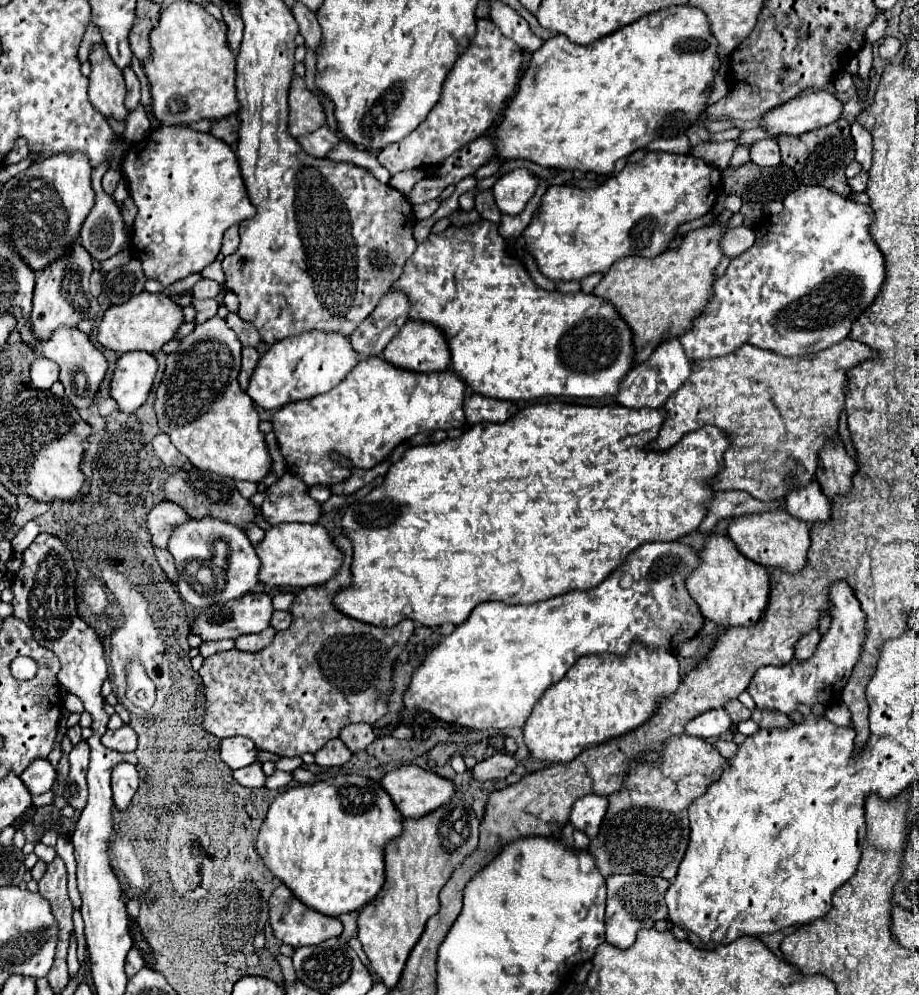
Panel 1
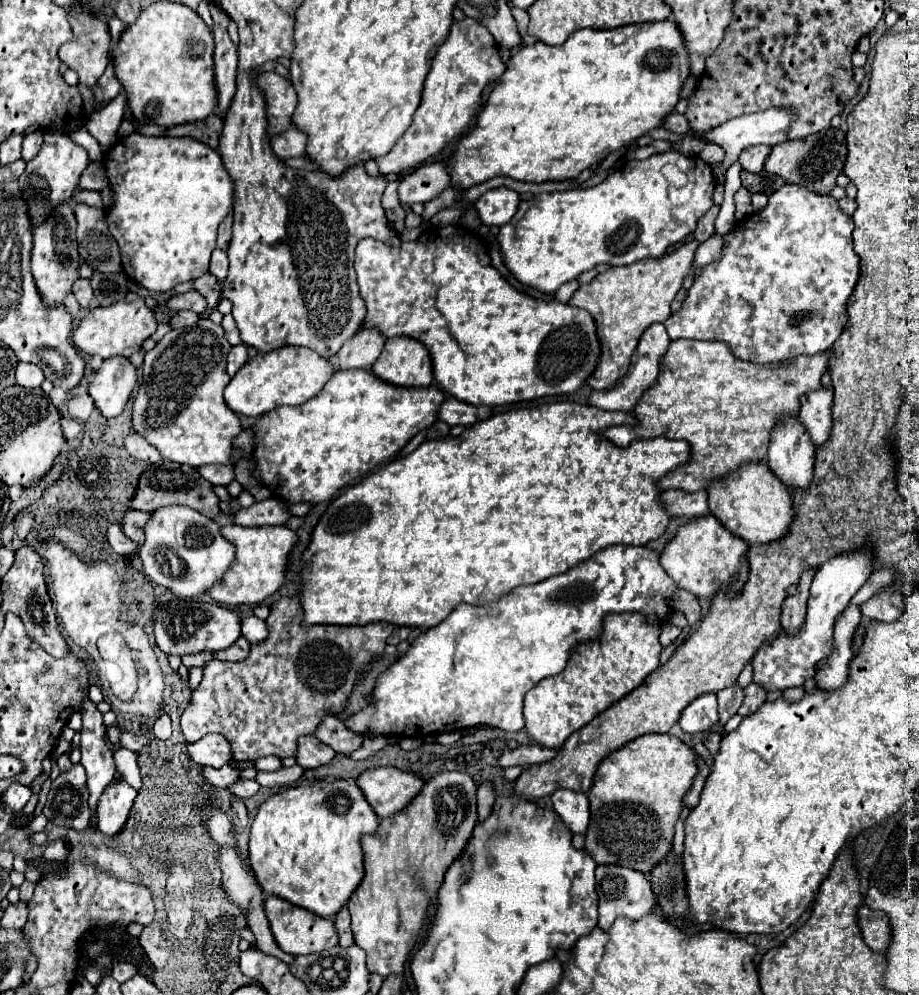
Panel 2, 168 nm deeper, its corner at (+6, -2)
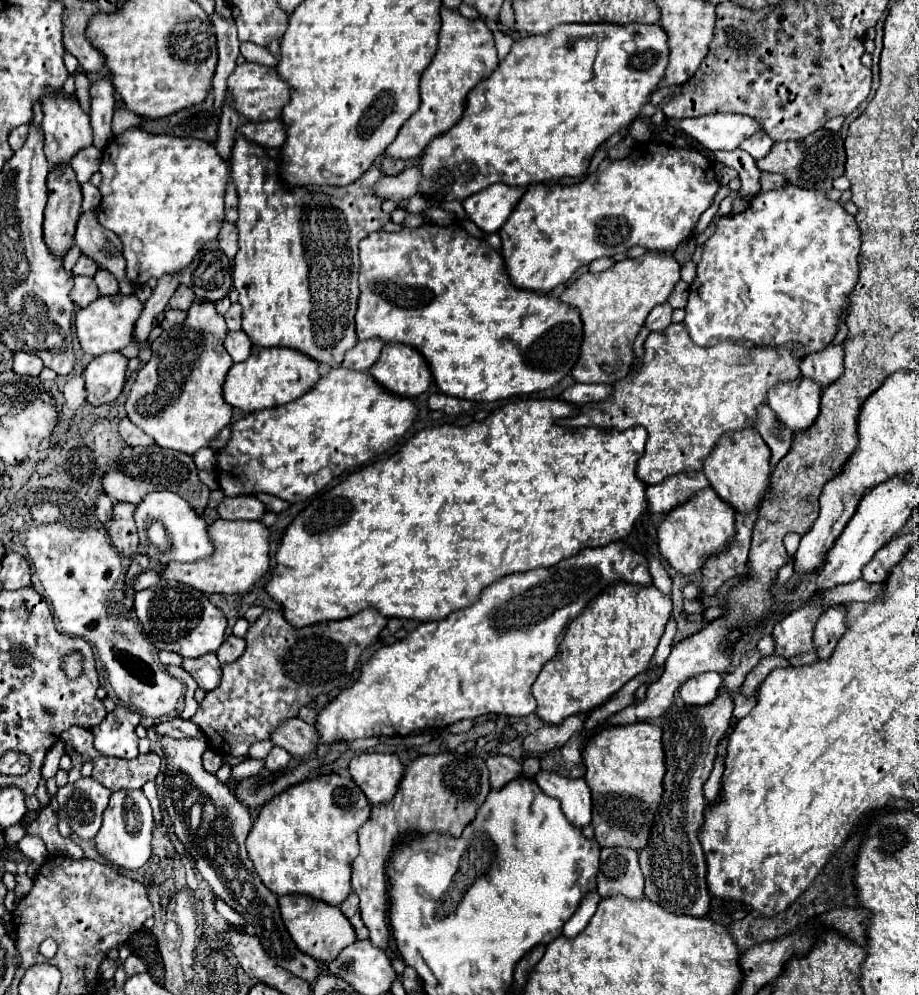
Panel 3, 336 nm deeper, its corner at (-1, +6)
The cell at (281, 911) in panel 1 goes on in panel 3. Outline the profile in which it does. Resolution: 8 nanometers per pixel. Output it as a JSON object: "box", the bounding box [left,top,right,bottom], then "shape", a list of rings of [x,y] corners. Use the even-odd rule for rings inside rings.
{"box":[278,894,356,962],"shape":[[[298,894],[280,896],[278,904],[280,904],[280,914],[282,914],[288,934],[292,936],[296,946],[300,950],[304,950],[308,956],[312,956],[314,960],[328,962],[328,960],[332,960],[332,956],[336,956],[336,952],[340,952],[348,944],[356,942],[352,924],[348,924],[346,916],[336,906],[328,906],[320,900],[312,900],[312,898],[298,896]]]}

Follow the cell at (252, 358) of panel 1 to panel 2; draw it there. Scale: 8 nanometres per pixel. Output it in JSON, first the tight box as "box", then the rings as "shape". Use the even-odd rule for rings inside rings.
{"box":[227,344,247,376],"shape":[[[245,344],[233,346],[227,354],[227,374],[233,376],[245,362],[247,362],[247,346]]]}

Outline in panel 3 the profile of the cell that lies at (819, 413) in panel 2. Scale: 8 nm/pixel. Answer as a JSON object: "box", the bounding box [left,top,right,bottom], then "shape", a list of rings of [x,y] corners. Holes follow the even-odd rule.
{"box":[800,344,844,388],"shape":[[[842,344],[828,346],[822,352],[810,354],[804,358],[800,370],[802,376],[808,380],[814,380],[820,384],[820,388],[826,388],[834,384],[844,374],[844,360],[842,360]]]}

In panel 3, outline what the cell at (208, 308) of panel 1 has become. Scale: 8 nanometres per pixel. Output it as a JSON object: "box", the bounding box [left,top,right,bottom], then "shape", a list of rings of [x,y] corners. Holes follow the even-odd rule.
{"box":[160,310,186,328],"shape":[[[166,310],[166,314],[164,314],[164,320],[160,322],[160,326],[162,328],[170,328],[170,326],[174,326],[174,324],[182,324],[186,320],[186,312],[184,310]]]}

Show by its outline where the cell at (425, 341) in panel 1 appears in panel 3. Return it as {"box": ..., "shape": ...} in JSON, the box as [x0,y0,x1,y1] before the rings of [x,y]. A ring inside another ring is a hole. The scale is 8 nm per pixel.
{"box":[370,344,432,398],"shape":[[[386,344],[370,374],[388,392],[408,398],[420,396],[432,384],[428,362],[408,344]]]}

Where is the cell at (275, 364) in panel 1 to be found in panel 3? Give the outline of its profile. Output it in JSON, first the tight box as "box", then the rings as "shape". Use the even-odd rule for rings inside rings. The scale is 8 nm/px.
{"box":[224,348,320,412],"shape":[[[260,348],[258,352],[250,354],[248,360],[234,364],[234,368],[228,372],[224,382],[224,398],[230,406],[240,408],[244,412],[264,410],[280,404],[288,404],[300,396],[304,396],[318,380],[320,380],[320,364],[300,354],[292,348]]]}

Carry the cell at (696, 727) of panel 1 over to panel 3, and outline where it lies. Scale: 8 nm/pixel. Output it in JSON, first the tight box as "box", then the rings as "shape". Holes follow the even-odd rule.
{"box":[680,672,722,706],"shape":[[[706,672],[688,680],[680,688],[680,696],[686,702],[686,706],[708,706],[716,700],[720,684],[722,676],[718,672]]]}

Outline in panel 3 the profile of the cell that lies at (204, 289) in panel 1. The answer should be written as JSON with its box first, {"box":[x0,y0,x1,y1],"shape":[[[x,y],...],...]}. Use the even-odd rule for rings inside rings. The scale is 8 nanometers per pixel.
{"box":[170,286,196,310],"shape":[[[180,286],[176,288],[176,292],[170,298],[170,308],[178,308],[178,310],[188,310],[194,304],[196,296],[192,292],[192,288],[188,286]]]}

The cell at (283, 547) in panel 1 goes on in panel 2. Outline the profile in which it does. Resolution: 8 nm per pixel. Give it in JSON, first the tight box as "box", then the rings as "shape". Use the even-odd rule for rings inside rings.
{"box":[205,526,297,606],"shape":[[[221,526],[221,536],[235,546],[235,560],[229,572],[213,584],[205,594],[211,596],[217,604],[241,606],[241,604],[259,604],[267,596],[271,596],[285,580],[287,556],[297,542],[297,534],[285,526],[261,526],[261,528],[245,528],[245,526]]]}

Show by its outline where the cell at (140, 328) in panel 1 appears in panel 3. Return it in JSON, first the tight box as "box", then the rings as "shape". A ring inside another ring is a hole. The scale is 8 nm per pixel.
{"box":[74,294,144,356],"shape":[[[122,294],[100,296],[90,306],[78,310],[74,324],[76,324],[76,336],[80,338],[82,350],[86,354],[100,356],[106,352],[118,352],[118,350],[126,348],[134,340],[134,324],[140,318],[142,310],[144,310],[144,304],[134,294],[130,294],[130,296],[122,296]]]}

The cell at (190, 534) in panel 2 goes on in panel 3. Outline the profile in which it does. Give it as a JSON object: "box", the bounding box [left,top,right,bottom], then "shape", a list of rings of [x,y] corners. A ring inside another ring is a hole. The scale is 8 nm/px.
{"box":[134,492,216,566],"shape":[[[152,492],[148,494],[148,498],[144,498],[140,502],[140,506],[136,508],[136,516],[134,516],[136,524],[138,524],[138,534],[140,534],[140,544],[150,544],[148,540],[148,526],[152,522],[160,522],[170,538],[170,546],[166,550],[158,550],[158,562],[162,566],[170,564],[170,562],[198,562],[198,560],[208,560],[214,556],[216,546],[212,544],[212,538],[208,534],[208,522],[188,504],[184,502],[184,498],[172,494],[172,492]]]}

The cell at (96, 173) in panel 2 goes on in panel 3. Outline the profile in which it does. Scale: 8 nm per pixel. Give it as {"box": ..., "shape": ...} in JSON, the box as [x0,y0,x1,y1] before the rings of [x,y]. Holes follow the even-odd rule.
{"box":[70,146,102,184],"shape":[[[96,146],[84,148],[84,152],[78,152],[78,154],[72,158],[70,166],[74,168],[76,178],[78,178],[80,184],[88,182],[88,180],[92,178],[92,174],[98,172],[100,160],[102,160],[102,152],[100,152]]]}

